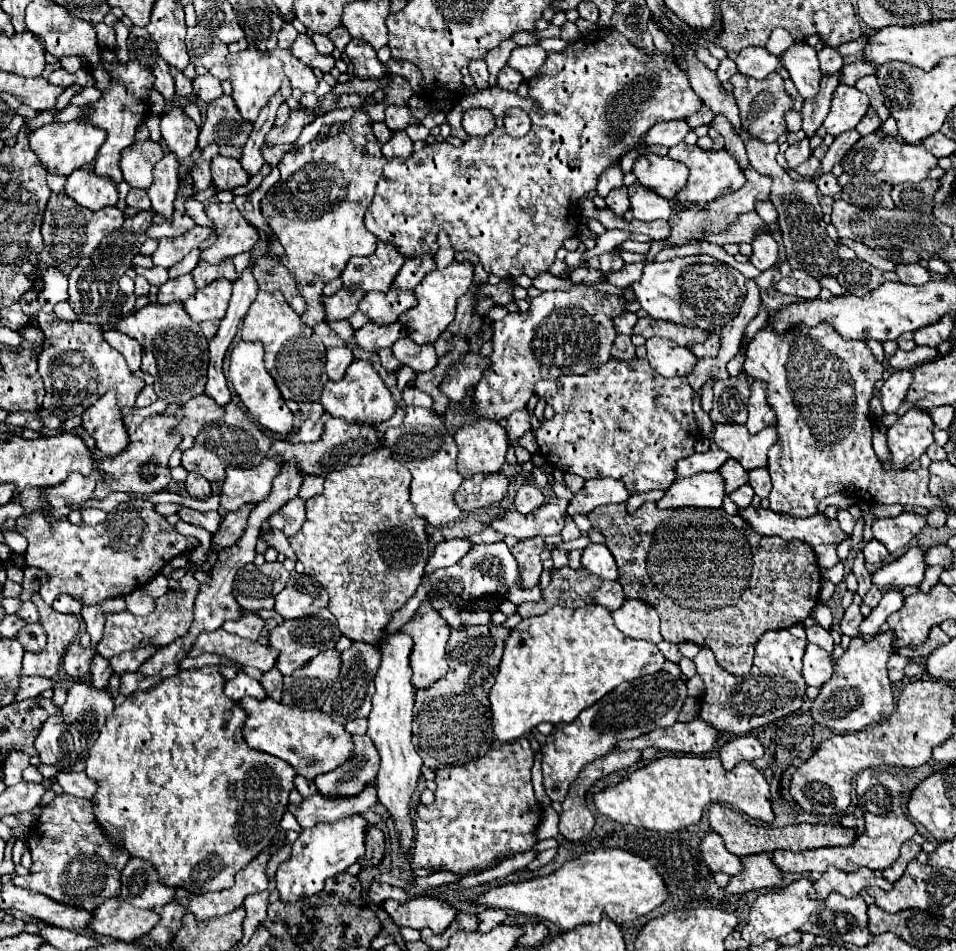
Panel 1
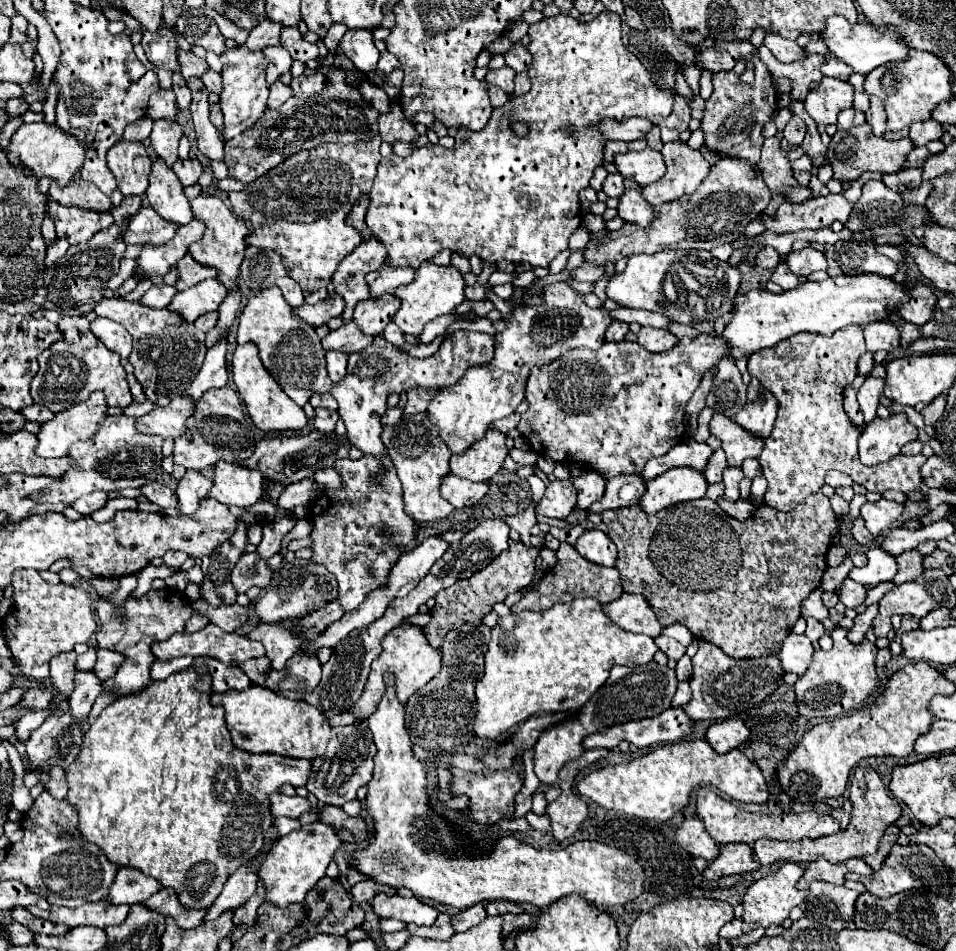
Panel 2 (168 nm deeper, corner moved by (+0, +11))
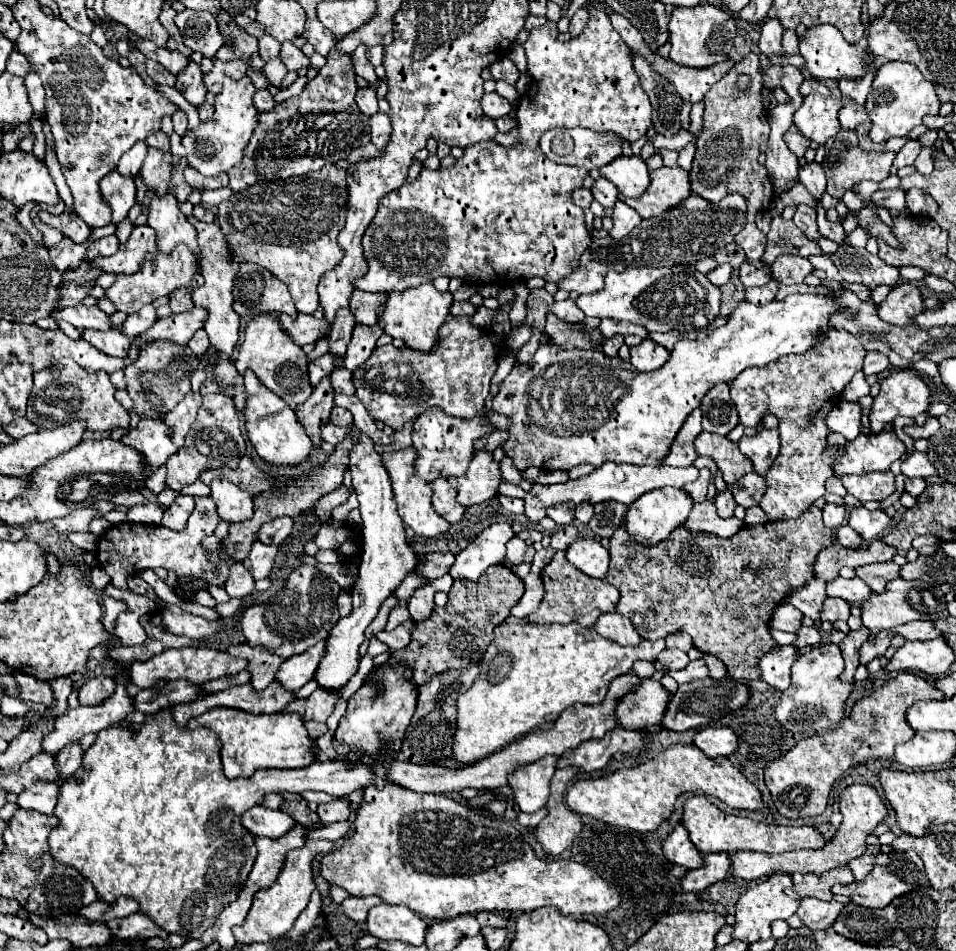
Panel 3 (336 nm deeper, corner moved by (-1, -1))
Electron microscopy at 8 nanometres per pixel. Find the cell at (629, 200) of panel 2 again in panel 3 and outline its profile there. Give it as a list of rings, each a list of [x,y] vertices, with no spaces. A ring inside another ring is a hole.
[[[618,200],[616,206],[614,206],[614,214],[612,214],[614,228],[608,232],[608,236],[614,238],[614,240],[620,240],[620,238],[628,236],[640,224],[640,220],[642,218],[638,216],[638,212],[634,212],[628,204]]]

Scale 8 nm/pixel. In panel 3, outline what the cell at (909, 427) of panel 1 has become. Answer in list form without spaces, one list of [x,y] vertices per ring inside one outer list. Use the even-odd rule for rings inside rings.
[[[888,430],[876,436],[860,434],[856,440],[846,442],[842,450],[844,454],[836,454],[832,458],[836,478],[844,474],[862,476],[868,472],[886,472],[890,470],[890,464],[906,452],[906,446],[892,430]]]

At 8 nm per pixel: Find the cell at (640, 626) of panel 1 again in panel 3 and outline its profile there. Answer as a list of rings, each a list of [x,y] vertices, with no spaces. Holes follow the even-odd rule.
[[[610,612],[610,614],[602,614],[596,624],[594,630],[608,638],[614,640],[620,646],[636,646],[642,638],[638,636],[638,632],[634,630],[634,626],[630,626],[630,618],[618,614],[618,612]]]

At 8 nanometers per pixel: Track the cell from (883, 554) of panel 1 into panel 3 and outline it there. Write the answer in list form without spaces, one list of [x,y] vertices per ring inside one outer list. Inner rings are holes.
[[[844,524],[844,526],[840,526],[836,530],[836,542],[842,544],[842,546],[846,546],[846,548],[858,548],[862,544],[862,538],[858,536],[858,532],[850,530],[850,526]]]

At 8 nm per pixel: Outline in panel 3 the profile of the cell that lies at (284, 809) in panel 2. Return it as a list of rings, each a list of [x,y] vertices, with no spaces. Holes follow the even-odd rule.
[[[254,806],[242,814],[242,826],[254,836],[278,838],[294,826],[294,818],[282,810],[270,810],[264,806]]]

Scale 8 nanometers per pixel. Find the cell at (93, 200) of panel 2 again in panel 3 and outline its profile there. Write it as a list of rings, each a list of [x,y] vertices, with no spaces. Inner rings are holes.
[[[40,212],[38,218],[40,218],[40,222],[60,230],[72,242],[84,242],[90,236],[90,230],[92,230],[88,224],[84,224],[84,220],[80,220],[80,216],[76,216],[72,212],[64,212],[60,216],[54,216],[54,214],[48,214],[48,212]]]

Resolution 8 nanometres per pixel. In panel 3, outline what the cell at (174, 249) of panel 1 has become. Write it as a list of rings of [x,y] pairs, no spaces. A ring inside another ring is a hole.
[[[178,246],[172,254],[156,254],[152,260],[146,260],[142,264],[142,268],[136,274],[132,274],[132,276],[118,274],[114,284],[106,290],[106,298],[116,306],[118,312],[134,314],[142,306],[152,304],[156,298],[168,296],[176,288],[188,286],[194,274],[196,274],[196,264],[194,264],[192,252],[188,252],[186,246]]]

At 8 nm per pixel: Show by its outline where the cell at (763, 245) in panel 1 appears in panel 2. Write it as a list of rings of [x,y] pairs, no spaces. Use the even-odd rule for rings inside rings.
[[[761,246],[759,248],[759,252],[757,252],[757,258],[755,258],[755,264],[759,266],[759,268],[775,268],[777,264],[779,264],[779,254],[777,254],[777,250],[775,248],[771,248],[771,246]]]

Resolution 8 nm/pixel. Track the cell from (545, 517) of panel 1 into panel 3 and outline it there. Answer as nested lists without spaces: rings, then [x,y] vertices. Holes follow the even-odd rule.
[[[564,502],[564,504],[556,504],[556,506],[550,506],[548,508],[548,516],[560,524],[560,526],[568,526],[574,522],[574,504],[570,502]]]

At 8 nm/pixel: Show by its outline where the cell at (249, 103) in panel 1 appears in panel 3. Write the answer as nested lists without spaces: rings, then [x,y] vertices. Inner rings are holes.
[[[248,76],[238,82],[234,80],[222,82],[222,90],[216,94],[214,100],[214,116],[208,122],[200,122],[196,130],[192,130],[182,138],[190,168],[198,170],[204,176],[216,176],[220,172],[228,172],[242,160],[242,150],[250,142],[252,132],[258,124],[258,110],[252,104],[254,92],[256,88]]]

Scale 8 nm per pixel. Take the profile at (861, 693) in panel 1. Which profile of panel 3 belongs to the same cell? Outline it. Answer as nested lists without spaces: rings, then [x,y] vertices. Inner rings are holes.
[[[832,642],[814,646],[810,652],[798,656],[798,660],[792,664],[792,684],[780,694],[774,706],[774,718],[778,720],[778,724],[796,734],[814,734],[814,730],[822,732],[828,730],[830,724],[840,722],[844,718],[846,698],[854,690],[852,684],[842,684],[838,680],[842,668],[844,660],[840,648]]]

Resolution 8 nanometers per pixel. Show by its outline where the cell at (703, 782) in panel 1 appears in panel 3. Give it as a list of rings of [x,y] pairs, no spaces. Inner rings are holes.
[[[728,726],[702,728],[694,734],[692,742],[694,744],[674,744],[636,768],[620,768],[600,778],[584,778],[574,782],[566,792],[568,808],[610,826],[652,832],[664,820],[668,820],[676,798],[684,792],[708,794],[738,810],[758,810],[762,806],[760,790],[750,784],[728,758],[722,758],[730,756],[738,748],[738,738]]]

